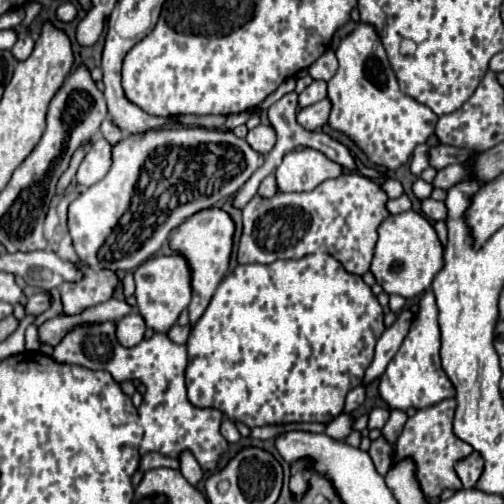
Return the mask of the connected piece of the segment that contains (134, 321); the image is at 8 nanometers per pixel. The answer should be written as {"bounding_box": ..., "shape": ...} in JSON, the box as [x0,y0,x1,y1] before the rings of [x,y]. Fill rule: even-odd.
{"bounding_box":[116,312,146,348],"shape":[[[130,312],[116,322],[116,338],[122,346],[128,346],[128,348],[136,346],[144,338],[144,330],[146,326],[138,312]]]}

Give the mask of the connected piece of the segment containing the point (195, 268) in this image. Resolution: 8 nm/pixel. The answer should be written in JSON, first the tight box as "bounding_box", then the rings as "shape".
{"bounding_box":[168,208,236,324],"shape":[[[204,208],[204,210],[196,212],[194,216],[186,218],[168,236],[170,250],[174,254],[180,254],[188,262],[188,268],[190,268],[190,286],[192,286],[192,302],[188,306],[190,324],[194,324],[202,316],[216,286],[222,282],[222,278],[228,270],[232,244],[234,244],[234,240],[232,240],[234,230],[236,230],[236,224],[228,212],[224,212],[220,208]]]}

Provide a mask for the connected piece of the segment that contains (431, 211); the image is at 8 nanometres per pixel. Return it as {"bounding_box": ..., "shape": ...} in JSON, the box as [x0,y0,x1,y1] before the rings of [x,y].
{"bounding_box":[422,198,448,222],"shape":[[[432,198],[422,200],[422,212],[424,212],[430,220],[434,220],[434,222],[446,220],[446,216],[448,216],[448,210],[446,210],[444,202],[436,202],[436,200],[432,200]]]}

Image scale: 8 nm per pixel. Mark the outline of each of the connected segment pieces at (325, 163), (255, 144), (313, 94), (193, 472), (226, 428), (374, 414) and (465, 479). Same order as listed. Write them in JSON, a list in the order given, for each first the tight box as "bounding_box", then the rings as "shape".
[{"bounding_box":[276,148,342,192],"shape":[[[296,148],[290,150],[276,168],[276,180],[280,192],[308,192],[328,178],[338,178],[342,172],[342,166],[336,166],[336,162],[318,150]]]},{"bounding_box":[246,124,276,156],"shape":[[[260,124],[260,126],[256,126],[256,128],[252,128],[252,130],[248,132],[246,142],[248,142],[256,152],[260,152],[262,156],[266,156],[266,154],[274,148],[274,144],[276,144],[276,132],[274,132],[274,128],[268,126],[268,124]]]},{"bounding_box":[298,80,326,108],"shape":[[[316,80],[298,96],[298,106],[306,108],[306,106],[312,106],[312,104],[320,102],[322,98],[326,98],[326,82]]]},{"bounding_box":[180,454,204,486],"shape":[[[184,454],[184,458],[180,458],[180,472],[192,486],[196,486],[204,478],[204,470],[196,462],[196,458],[192,458],[192,454]]]},{"bounding_box":[222,418,240,442],"shape":[[[228,418],[222,420],[222,436],[224,436],[228,442],[238,442],[238,440],[240,440],[240,432],[238,432],[238,428],[236,428],[234,422],[228,420]]]},{"bounding_box":[368,408,390,430],"shape":[[[374,408],[372,412],[370,412],[370,416],[368,416],[368,428],[372,430],[372,428],[382,428],[384,424],[386,424],[386,420],[388,420],[388,416],[390,416],[390,410],[386,410],[386,408]]]},{"bounding_box":[456,452,482,488],"shape":[[[476,452],[470,458],[466,458],[464,462],[456,464],[456,472],[460,474],[464,488],[474,488],[476,478],[480,478],[480,466],[482,466],[480,454],[476,454]]]}]

